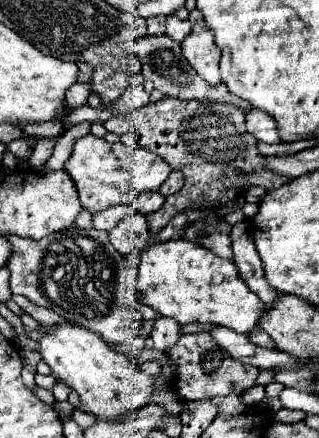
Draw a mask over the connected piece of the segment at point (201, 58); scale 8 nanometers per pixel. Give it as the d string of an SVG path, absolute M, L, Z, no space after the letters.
M204 21L196 23L192 29L192 35L184 39L182 53L202 79L206 79L212 85L220 83L220 75L218 75L220 49L214 45L212 31Z

